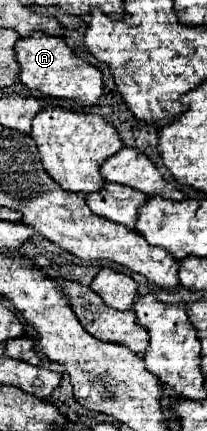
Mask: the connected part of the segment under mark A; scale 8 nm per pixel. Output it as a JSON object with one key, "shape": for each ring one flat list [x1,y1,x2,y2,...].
{"shape":[[34,34,16,42,16,60,20,64,20,82,28,90,38,90,54,100,76,100,86,106,94,106,104,96,102,72,78,58,62,38,48,34]]}

